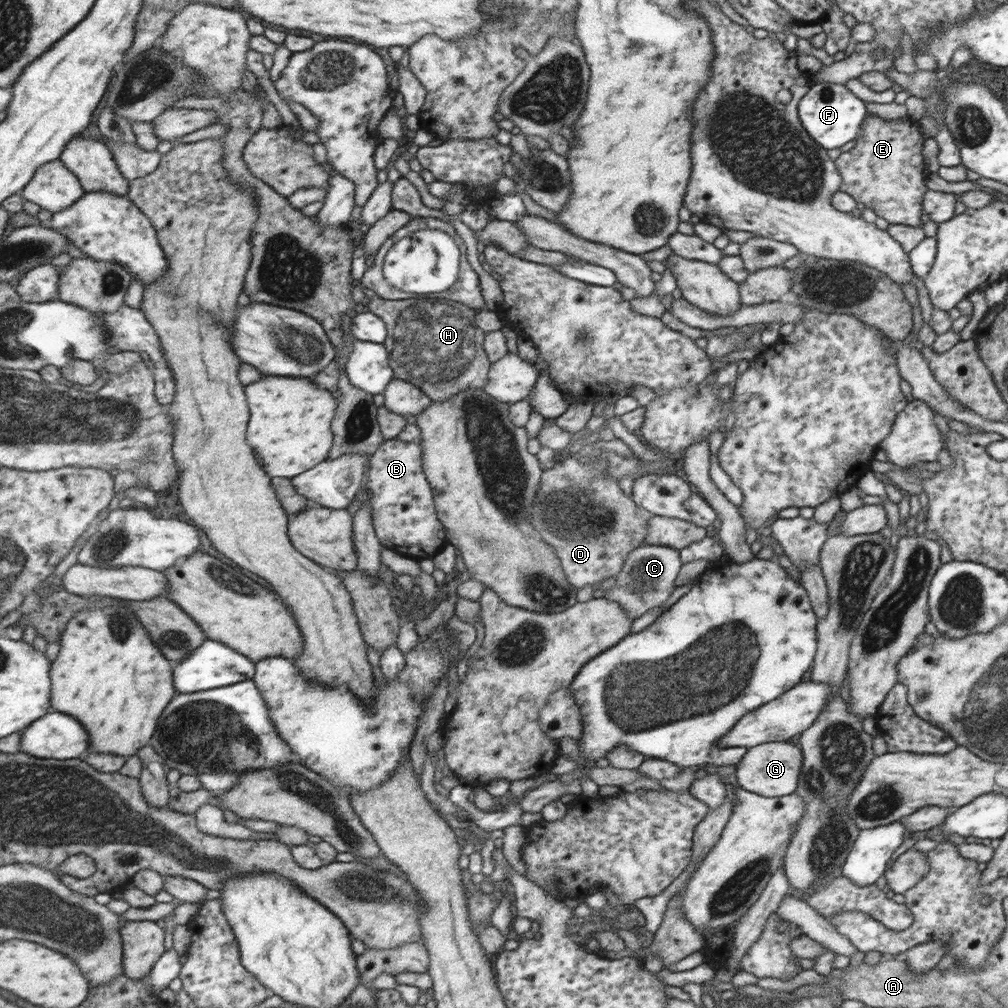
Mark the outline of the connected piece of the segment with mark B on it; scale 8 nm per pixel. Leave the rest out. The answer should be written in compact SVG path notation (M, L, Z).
M397 438L384 441L369 455L366 490L371 524L383 547L402 556L431 558L447 542L444 526L437 520L433 496L421 470L421 445Z

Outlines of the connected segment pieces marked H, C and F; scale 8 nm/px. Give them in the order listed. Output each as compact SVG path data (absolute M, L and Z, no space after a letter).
M376 295L369 299L367 310L377 315L385 325L387 336L383 347L391 363L392 379L409 382L419 387L432 402L441 402L467 389L483 389L488 382L489 366L493 361L485 354L485 329L476 324L476 312L464 304L449 300L431 300L425 296L403 300L385 300Z
M647 543L638 546L626 556L622 570L615 576L616 583L610 590L604 591L603 598L619 604L625 610L627 618L635 621L647 610L661 606L667 600L667 596L671 595L671 590L675 589L675 578L679 576L681 568L679 557L679 551L673 547Z
M834 82L813 83L808 93L800 99L797 108L801 127L807 132L810 138L817 138L820 148L829 150L843 146L849 140L855 140L859 126L865 118L865 104L856 98L844 84Z

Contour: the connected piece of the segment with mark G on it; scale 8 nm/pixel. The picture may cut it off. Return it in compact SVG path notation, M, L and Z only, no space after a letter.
M765 742L746 749L735 767L731 781L737 786L765 798L781 797L793 793L797 784L797 774L803 762L801 748L783 742Z

